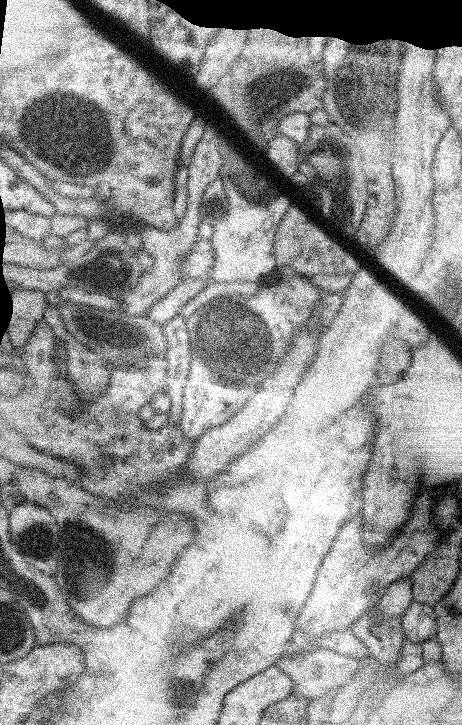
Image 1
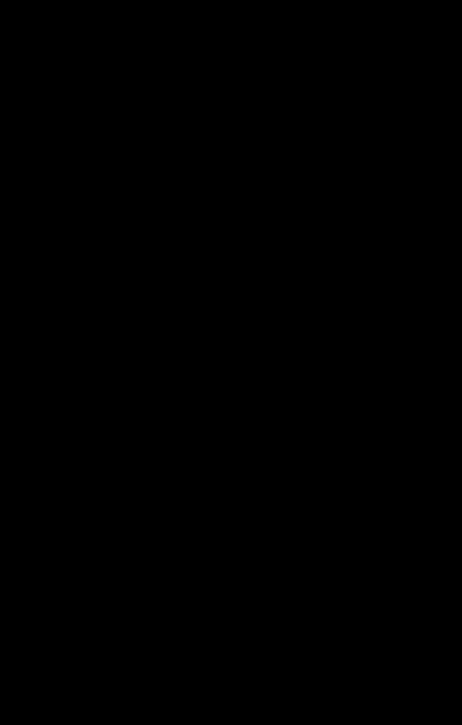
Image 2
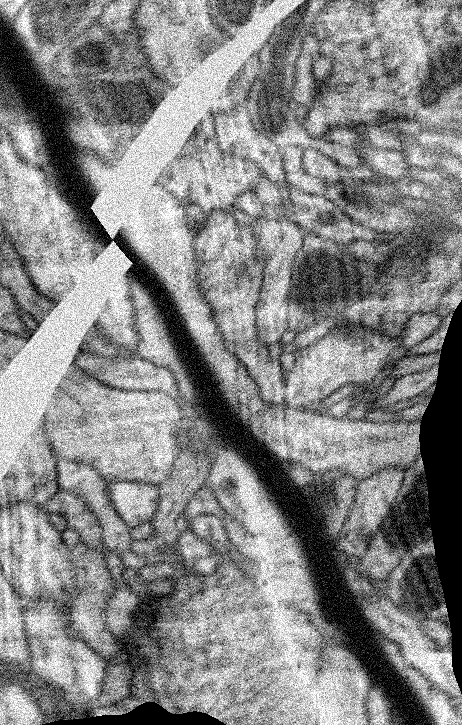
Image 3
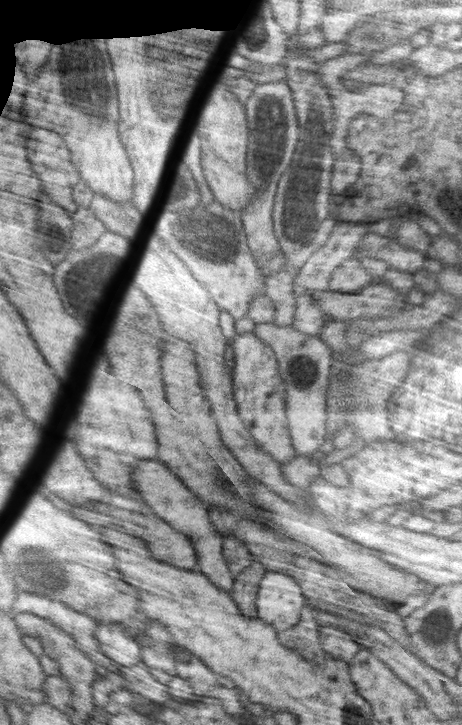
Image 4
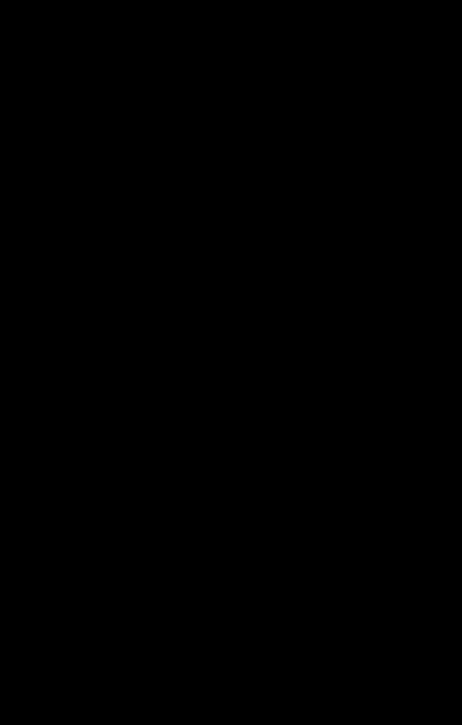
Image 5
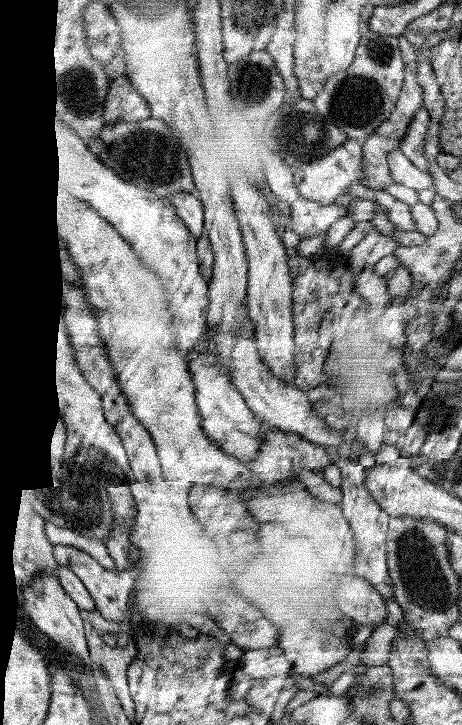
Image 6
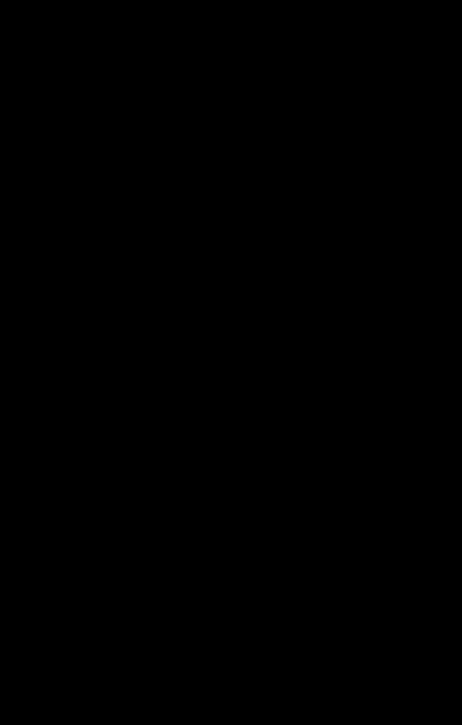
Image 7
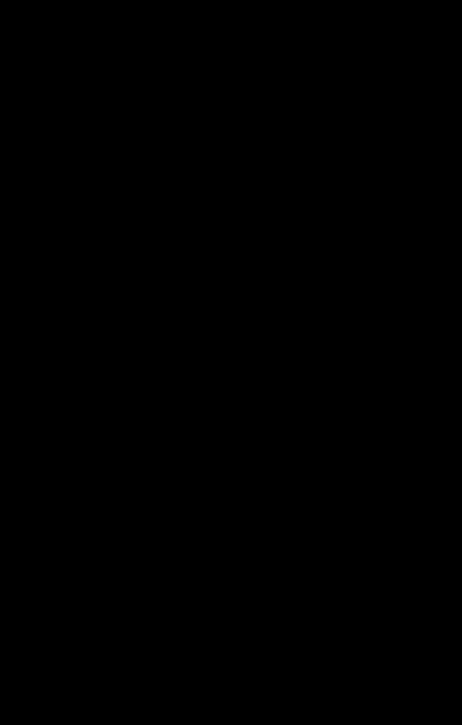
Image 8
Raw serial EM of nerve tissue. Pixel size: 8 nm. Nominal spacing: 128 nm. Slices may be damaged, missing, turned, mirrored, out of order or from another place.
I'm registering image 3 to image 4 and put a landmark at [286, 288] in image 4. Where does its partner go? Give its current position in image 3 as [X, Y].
[256, 171]

